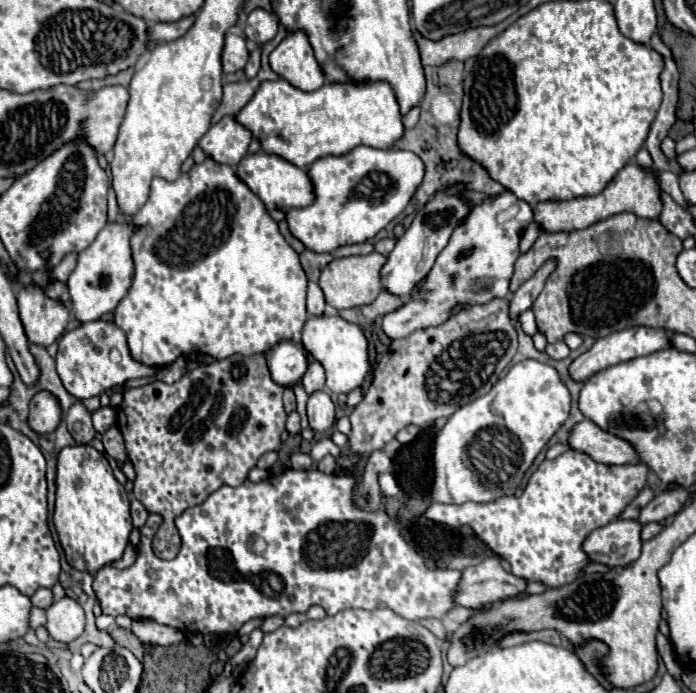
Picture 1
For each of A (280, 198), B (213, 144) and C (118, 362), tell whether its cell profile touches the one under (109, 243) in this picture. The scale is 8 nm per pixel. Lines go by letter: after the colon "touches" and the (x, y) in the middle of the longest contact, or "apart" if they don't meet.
A: apart
B: apart
C: touches (90, 321)

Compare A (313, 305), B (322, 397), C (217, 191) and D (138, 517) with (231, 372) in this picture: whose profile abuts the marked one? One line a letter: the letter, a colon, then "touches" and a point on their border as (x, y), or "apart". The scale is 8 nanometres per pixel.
A: apart
B: apart
C: touches (239, 354)
D: touches (141, 503)

